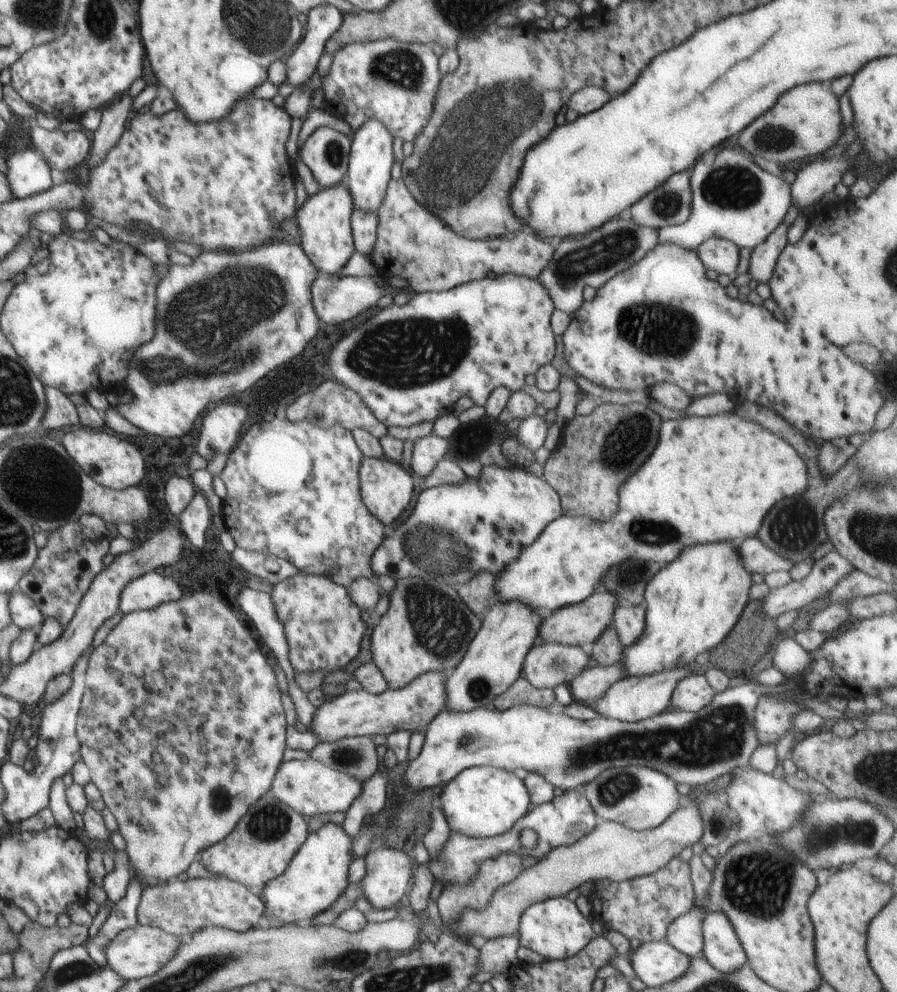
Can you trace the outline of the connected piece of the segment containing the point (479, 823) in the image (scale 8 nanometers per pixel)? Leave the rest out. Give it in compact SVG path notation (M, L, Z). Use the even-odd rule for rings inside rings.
M480 765L465 768L446 784L437 798L449 830L467 837L495 837L508 832L531 809L531 798L523 780L512 771Z

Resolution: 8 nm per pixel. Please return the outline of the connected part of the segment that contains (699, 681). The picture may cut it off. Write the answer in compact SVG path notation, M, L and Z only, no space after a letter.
M690 673L678 681L671 698L671 705L682 711L698 712L711 703L715 693L705 675Z

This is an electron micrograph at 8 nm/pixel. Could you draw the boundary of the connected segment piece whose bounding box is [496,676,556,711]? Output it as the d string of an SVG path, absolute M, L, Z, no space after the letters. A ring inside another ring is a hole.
M520 676L504 694L501 694L497 700L496 708L499 711L505 711L516 705L532 705L536 708L555 709L554 691L552 689L537 689L528 682L526 677Z

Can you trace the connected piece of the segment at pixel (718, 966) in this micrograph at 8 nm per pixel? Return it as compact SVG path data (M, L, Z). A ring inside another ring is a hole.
M708 910L703 918L704 958L717 970L730 974L747 962L742 943L724 911Z

